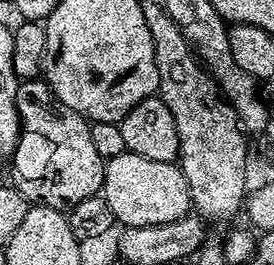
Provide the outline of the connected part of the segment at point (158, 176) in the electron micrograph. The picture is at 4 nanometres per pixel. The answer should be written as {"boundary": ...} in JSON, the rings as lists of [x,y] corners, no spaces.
{"boundary":[[[126,150],[120,157],[105,160],[106,172],[100,195],[112,209],[115,220],[126,227],[164,225],[191,214],[190,190],[177,162],[148,161]]]}

